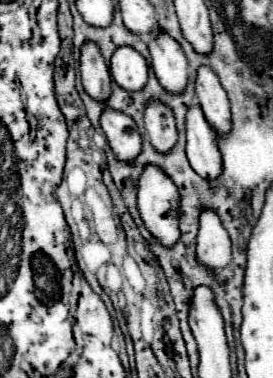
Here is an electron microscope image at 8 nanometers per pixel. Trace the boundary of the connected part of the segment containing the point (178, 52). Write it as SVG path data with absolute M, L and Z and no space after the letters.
M154 32L148 50L160 84L170 92L182 92L188 82L188 60L182 46L172 36L166 36L166 32Z

